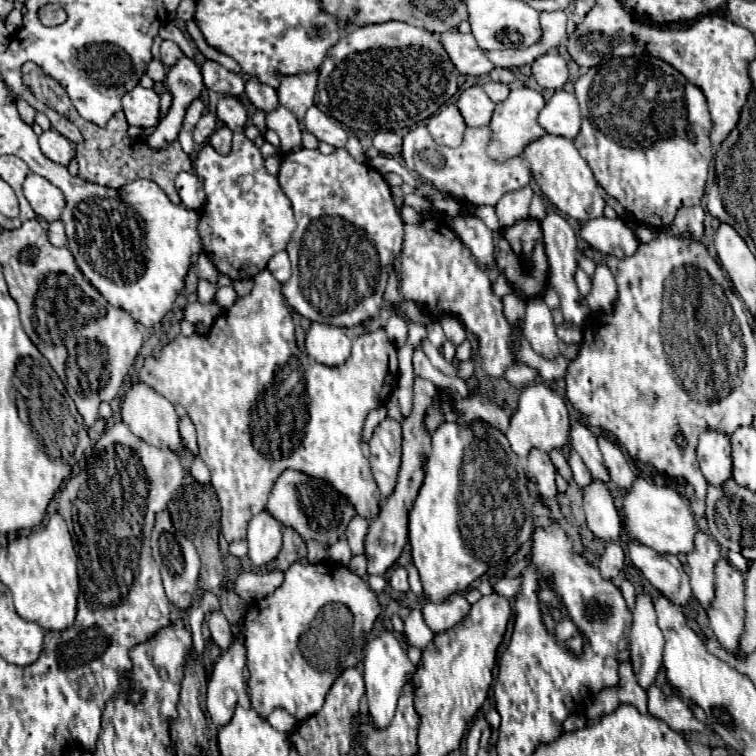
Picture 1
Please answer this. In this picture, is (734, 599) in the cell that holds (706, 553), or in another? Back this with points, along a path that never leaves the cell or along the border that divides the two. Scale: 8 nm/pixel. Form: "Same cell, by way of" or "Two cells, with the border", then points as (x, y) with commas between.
Two cells, with the border (707, 611), (709, 609), (709, 604), (712, 604), (713, 598), (715, 597), (714, 567), (717, 563), (717, 560), (720, 560), (724, 555)

